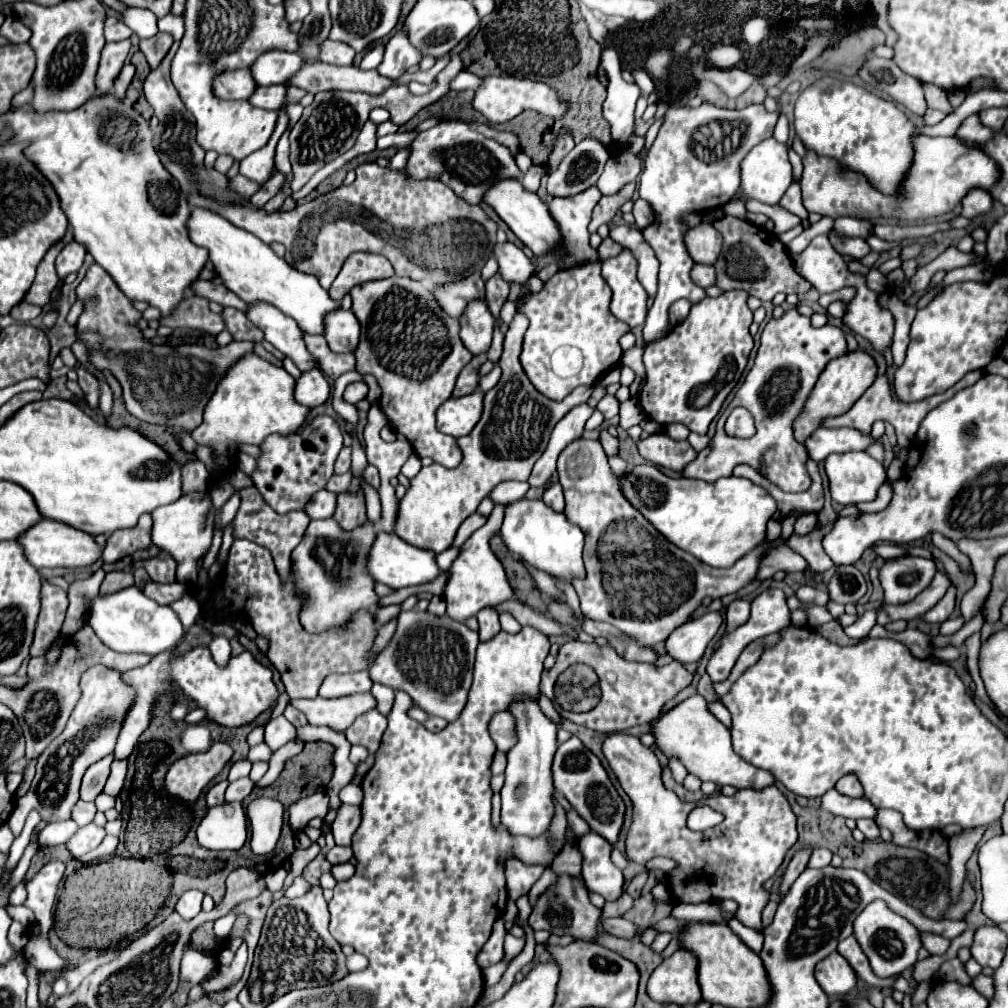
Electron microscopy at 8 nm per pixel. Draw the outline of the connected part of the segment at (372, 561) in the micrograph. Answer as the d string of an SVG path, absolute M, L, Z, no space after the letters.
M376 532L376 540L368 552L366 570L374 578L374 582L386 584L394 590L404 588L404 586L426 584L438 576L438 566L434 562L434 554L430 550L420 550L416 546L410 546L408 542L398 538L394 532Z

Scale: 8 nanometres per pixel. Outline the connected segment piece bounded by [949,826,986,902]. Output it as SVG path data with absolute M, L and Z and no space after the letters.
M970 828L964 834L950 838L950 898L952 902L958 900L962 884L966 875L966 862L972 856L976 844L980 842L984 828Z

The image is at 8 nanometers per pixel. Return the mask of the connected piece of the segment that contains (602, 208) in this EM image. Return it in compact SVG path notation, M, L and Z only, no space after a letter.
M630 182L630 184L624 184L616 194L610 194L610 196L602 196L600 202L596 204L594 208L594 214L592 214L592 222L588 226L590 232L596 232L600 224L606 224L614 218L614 214L620 210L620 206L624 202L628 202L632 198L636 190L636 182Z

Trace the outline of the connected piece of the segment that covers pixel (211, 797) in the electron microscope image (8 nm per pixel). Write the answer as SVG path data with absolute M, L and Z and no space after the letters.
M224 780L224 782L218 782L218 784L214 784L214 786L210 786L208 792L206 792L206 804L208 804L208 806L216 806L216 804L224 802L226 786L228 786L226 780Z

